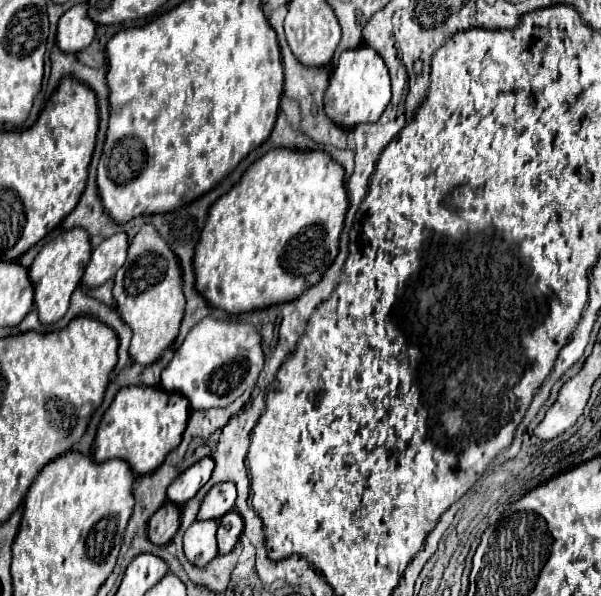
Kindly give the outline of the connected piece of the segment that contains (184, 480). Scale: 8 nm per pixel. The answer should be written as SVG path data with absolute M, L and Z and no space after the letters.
M200 459L198 463L194 463L192 467L188 467L184 473L180 473L168 487L168 499L172 503L176 503L178 507L184 505L186 501L190 501L198 489L210 479L214 469L214 461L212 459Z

